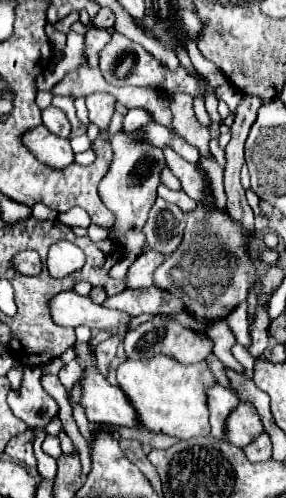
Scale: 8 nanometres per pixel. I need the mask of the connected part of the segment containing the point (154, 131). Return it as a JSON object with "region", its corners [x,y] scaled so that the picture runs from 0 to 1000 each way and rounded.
{"region":[[[524,245],[503,253],[503,265],[510,265],[510,281],[524,281],[538,293],[559,293],[559,297],[601,297],[615,309],[629,309],[643,321],[657,325],[692,325],[692,301],[678,293],[664,293],[615,261],[601,257],[580,257],[566,249],[545,249],[545,245]]]}

